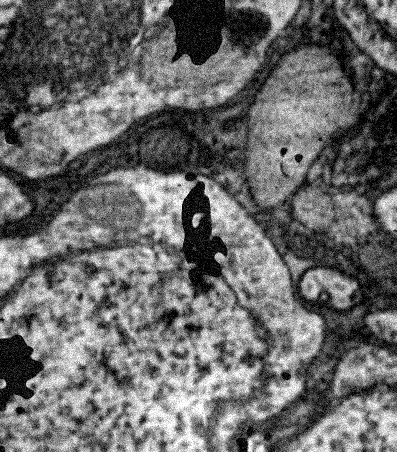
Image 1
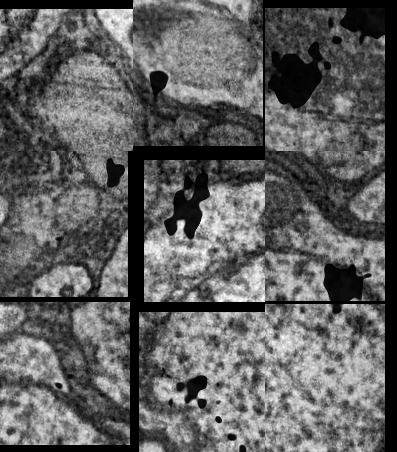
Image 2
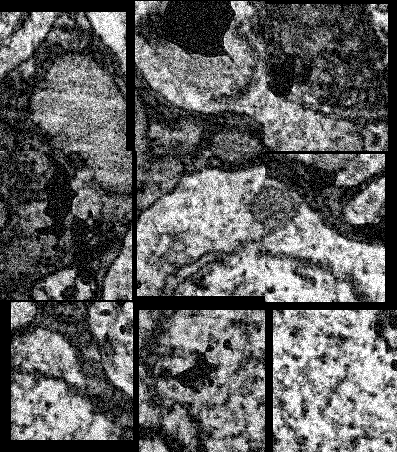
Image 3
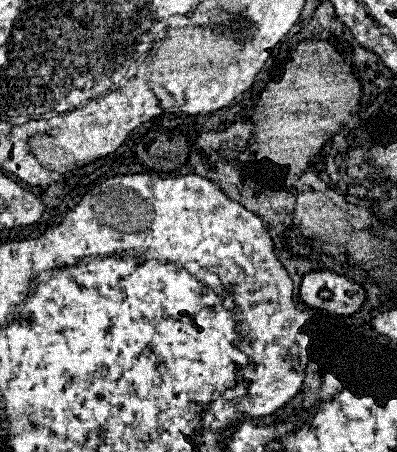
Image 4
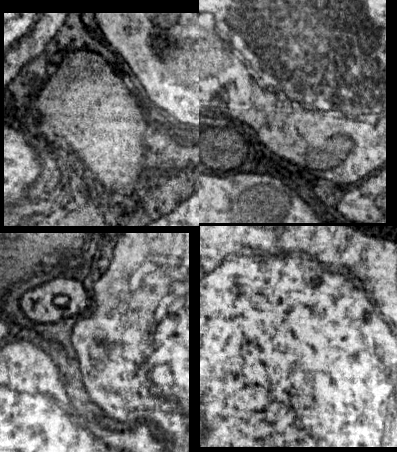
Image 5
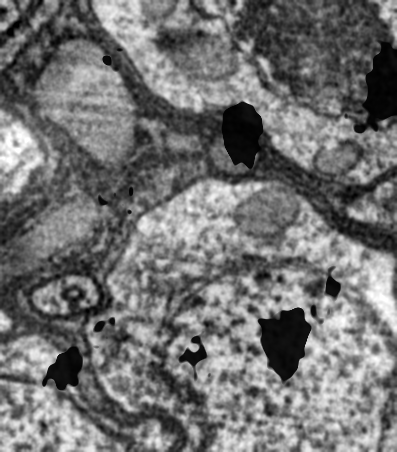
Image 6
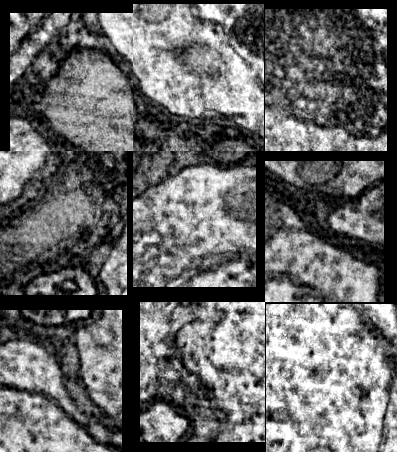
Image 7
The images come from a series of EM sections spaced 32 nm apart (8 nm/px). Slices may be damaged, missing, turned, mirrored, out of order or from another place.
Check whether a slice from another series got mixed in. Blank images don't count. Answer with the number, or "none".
none

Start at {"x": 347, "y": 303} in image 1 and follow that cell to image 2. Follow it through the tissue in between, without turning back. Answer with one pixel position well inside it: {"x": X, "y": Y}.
{"x": 62, "y": 284}

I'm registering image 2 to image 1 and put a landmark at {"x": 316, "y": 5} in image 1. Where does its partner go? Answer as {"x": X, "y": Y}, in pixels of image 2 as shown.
{"x": 80, "y": 14}

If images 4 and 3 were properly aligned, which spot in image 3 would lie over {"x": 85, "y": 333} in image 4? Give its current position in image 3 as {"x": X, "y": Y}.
{"x": 318, "y": 341}

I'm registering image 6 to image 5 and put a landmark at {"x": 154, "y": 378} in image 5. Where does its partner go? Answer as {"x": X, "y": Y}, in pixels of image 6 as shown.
{"x": 164, "y": 371}

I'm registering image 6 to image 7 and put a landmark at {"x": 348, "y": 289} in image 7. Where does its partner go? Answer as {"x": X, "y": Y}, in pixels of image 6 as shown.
{"x": 362, "y": 280}

